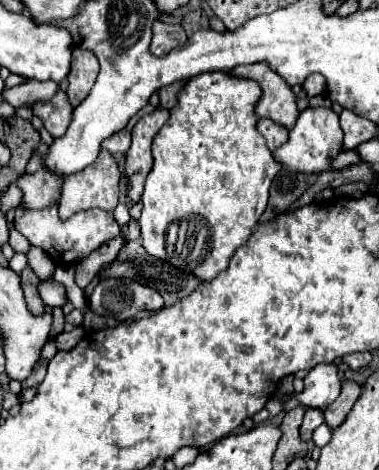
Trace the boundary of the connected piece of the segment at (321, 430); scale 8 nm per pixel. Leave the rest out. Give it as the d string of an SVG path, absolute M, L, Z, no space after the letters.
M322 424L322 426L318 426L318 428L314 430L312 442L314 442L314 446L324 448L324 446L330 442L330 438L332 438L332 430L330 430L326 424Z

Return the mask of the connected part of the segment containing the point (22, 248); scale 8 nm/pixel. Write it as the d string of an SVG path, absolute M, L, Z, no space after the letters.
M10 228L10 242L14 252L28 252L30 250L30 242L16 230L16 228Z

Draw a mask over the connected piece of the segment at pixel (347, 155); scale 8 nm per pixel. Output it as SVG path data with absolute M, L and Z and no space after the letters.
M342 150L338 154L338 158L334 158L334 162L330 162L330 168L332 170L344 170L346 166L352 166L352 164L360 164L360 156L358 156L358 150Z

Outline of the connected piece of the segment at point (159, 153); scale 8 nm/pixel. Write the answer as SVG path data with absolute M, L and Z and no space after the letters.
M204 72L196 78L190 78L182 90L178 92L178 104L174 108L170 108L170 118L168 122L162 126L162 130L158 132L158 136L154 138L152 142L152 156L154 156L154 166L150 170L150 174L146 176L146 182L144 182L144 192L142 192L142 216L140 216L140 230L142 230L142 240L144 240L144 248L148 250L148 254L152 256L158 256L166 262L172 262L174 266L180 266L182 270L192 270L192 274L196 274L200 280L208 282L212 280L216 274L220 274L222 270L228 268L228 262L234 254L234 250L238 246L242 246L248 236L252 234L254 226L258 224L258 218L262 216L264 208L266 208L266 202L268 202L268 190L270 190L270 184L274 180L274 176L278 174L278 170L282 168L272 152L268 150L264 138L258 134L256 130L256 122L258 122L258 116L256 116L256 104L260 100L260 86L250 80L250 78L236 78L228 72Z

